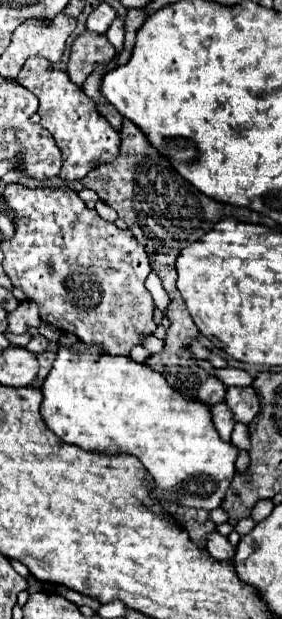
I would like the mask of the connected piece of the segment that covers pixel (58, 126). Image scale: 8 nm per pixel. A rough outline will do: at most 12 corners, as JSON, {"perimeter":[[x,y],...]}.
{"perimeter":[[29,58],[17,82],[81,180],[119,156],[119,132],[63,70]]}

